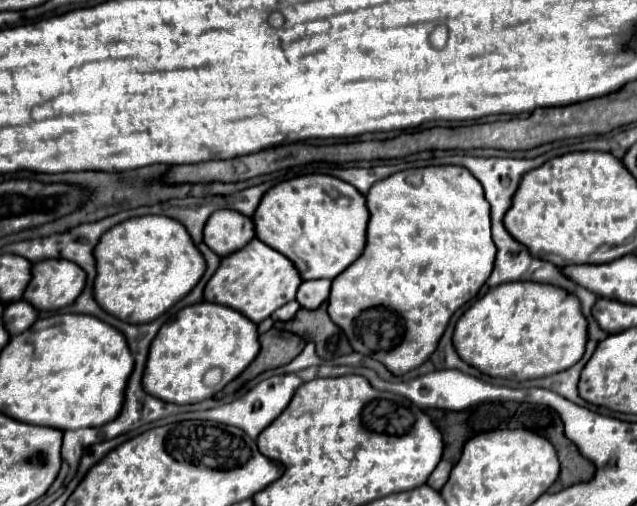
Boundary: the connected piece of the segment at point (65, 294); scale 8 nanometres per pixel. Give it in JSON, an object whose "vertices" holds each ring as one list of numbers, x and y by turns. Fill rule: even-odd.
{"vertices":[[40,260,32,264,32,278,22,294,36,310,56,312,70,306,82,292,86,272,68,260]]}

